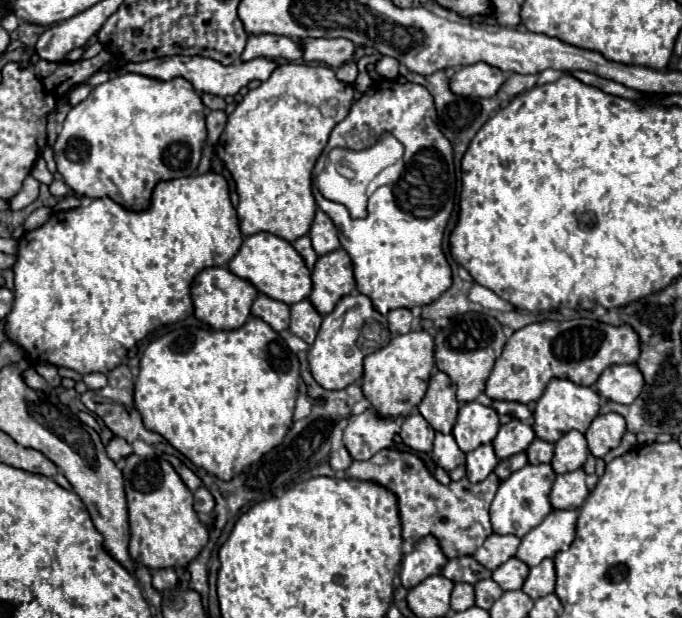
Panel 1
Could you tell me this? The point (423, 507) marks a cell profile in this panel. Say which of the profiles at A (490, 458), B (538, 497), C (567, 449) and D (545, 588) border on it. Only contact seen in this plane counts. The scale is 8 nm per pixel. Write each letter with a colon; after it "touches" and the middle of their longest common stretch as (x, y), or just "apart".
A: touches (478, 481)
B: touches (490, 505)
C: apart
D: apart

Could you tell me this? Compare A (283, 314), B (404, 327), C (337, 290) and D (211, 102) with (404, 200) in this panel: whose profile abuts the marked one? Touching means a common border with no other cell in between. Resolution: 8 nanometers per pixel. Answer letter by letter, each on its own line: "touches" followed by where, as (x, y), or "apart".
A: apart
B: touches (397, 308)
C: touches (352, 266)
D: apart

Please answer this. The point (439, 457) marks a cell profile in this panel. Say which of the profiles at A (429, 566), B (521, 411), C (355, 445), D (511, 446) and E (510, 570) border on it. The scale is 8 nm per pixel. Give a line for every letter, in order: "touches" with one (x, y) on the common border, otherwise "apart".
A: apart
B: apart
C: apart
D: apart
E: apart

